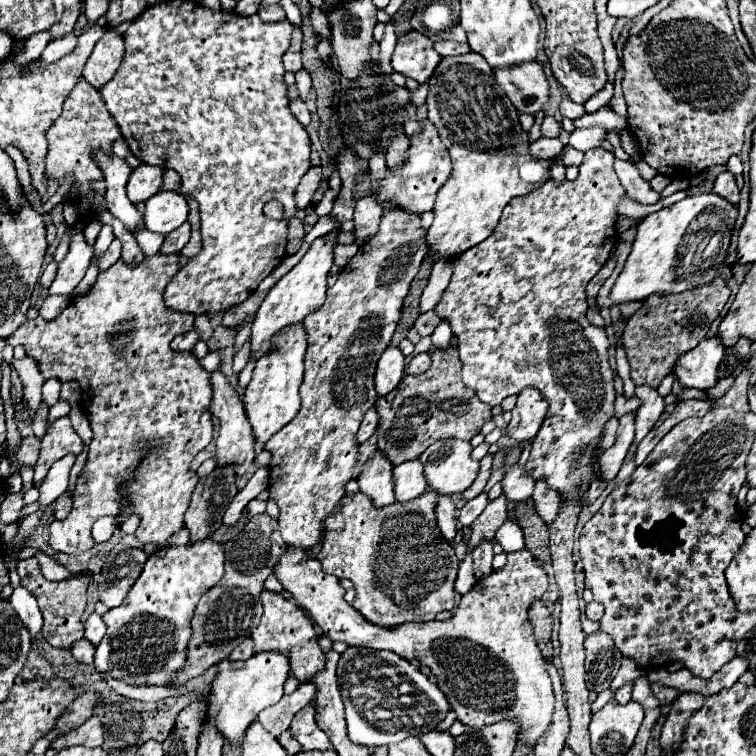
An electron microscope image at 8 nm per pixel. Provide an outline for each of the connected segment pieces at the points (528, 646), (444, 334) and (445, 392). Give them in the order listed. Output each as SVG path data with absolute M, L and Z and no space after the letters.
M286 548L284 556L276 562L274 576L280 580L286 592L290 592L303 610L310 612L314 622L322 628L324 636L330 640L348 642L348 646L364 646L374 650L390 650L406 660L420 660L426 664L432 674L438 678L438 688L446 694L452 710L456 712L458 720L468 728L482 728L500 720L518 718L522 722L520 744L534 744L538 738L548 730L552 712L554 712L554 692L552 682L546 670L546 658L542 656L534 632L532 622L528 620L528 608L534 600L540 600L542 594L548 590L548 574L542 566L536 564L536 558L524 548L520 552L508 554L506 566L494 570L484 580L478 580L466 596L462 596L460 606L452 614L450 620L444 622L422 622L422 624L400 624L398 628L380 628L370 624L344 600L344 588L340 586L336 576L328 576L322 572L322 564L314 558L304 554L304 548Z
M442 320L442 322L436 326L434 334L432 334L432 344L436 344L436 346L440 344L440 346L444 348L444 346L448 346L450 338L452 338L452 330L450 330L450 324L448 324L446 320Z
M430 346L432 366L428 372L418 376L404 376L392 396L376 400L378 422L378 450L388 456L392 464L402 464L406 460L418 458L418 432L452 432L450 438L470 440L480 432L480 428L492 418L490 406L484 404L476 392L466 388L460 380L460 358L458 348L448 346L440 350Z

